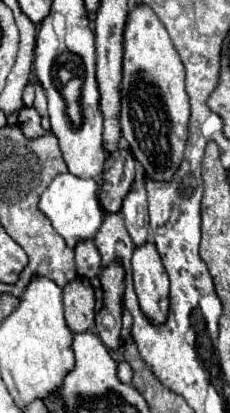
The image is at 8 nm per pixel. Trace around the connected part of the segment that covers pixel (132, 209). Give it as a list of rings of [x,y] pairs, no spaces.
[[[134,180],[130,192],[124,196],[122,202],[122,218],[126,224],[126,230],[136,246],[144,244],[148,240],[148,200],[146,200],[146,188],[144,180]]]

